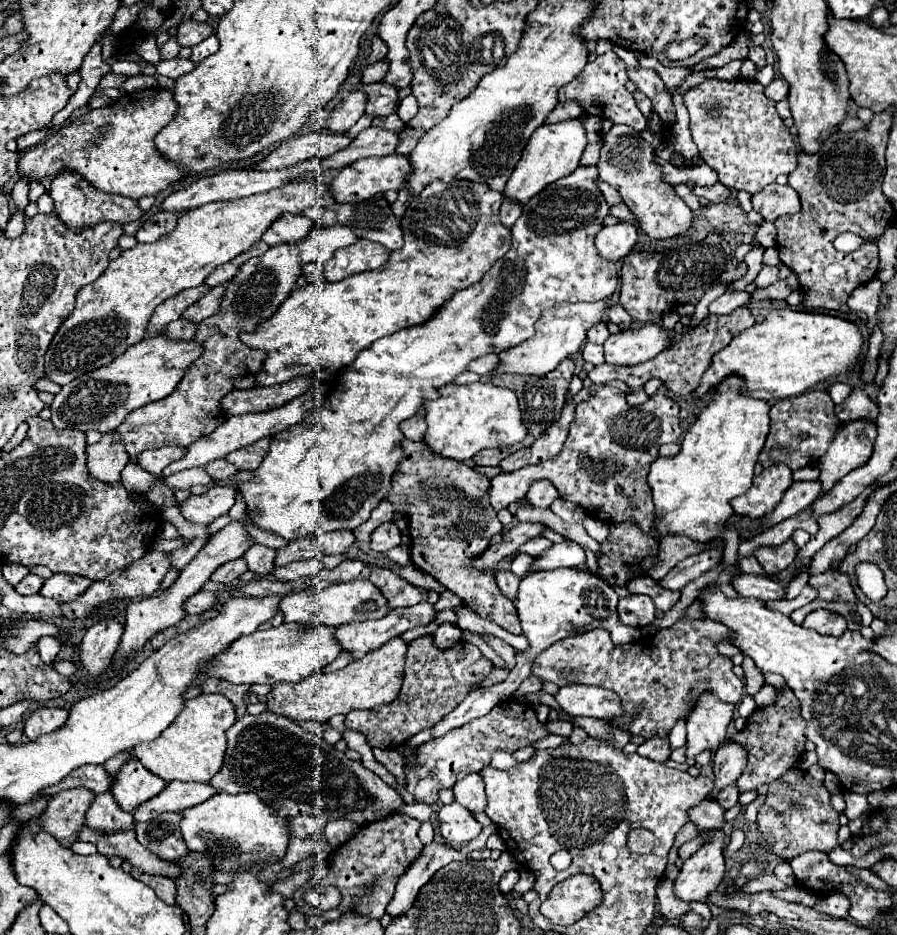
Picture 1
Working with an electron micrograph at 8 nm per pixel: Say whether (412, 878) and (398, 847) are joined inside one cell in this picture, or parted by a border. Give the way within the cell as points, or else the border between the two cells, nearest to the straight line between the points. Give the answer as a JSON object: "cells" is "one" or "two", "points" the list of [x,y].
{"cells":"two","points":[[386,908],[389,901],[392,901],[396,891],[396,884],[400,880],[401,875],[420,856],[424,846]]}

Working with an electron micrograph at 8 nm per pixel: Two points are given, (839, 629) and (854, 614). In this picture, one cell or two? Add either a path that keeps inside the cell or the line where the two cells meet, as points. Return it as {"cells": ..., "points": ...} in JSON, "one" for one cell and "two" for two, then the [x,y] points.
{"cells":"two","points":[[802,624],[805,617],[811,611],[826,609],[844,617],[848,630]]}

